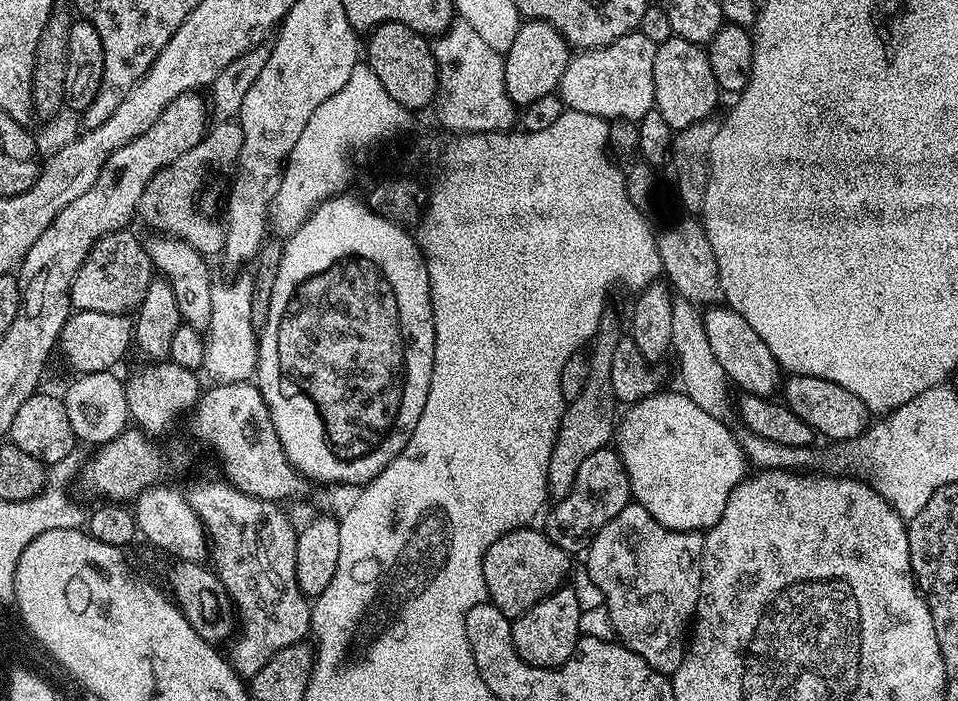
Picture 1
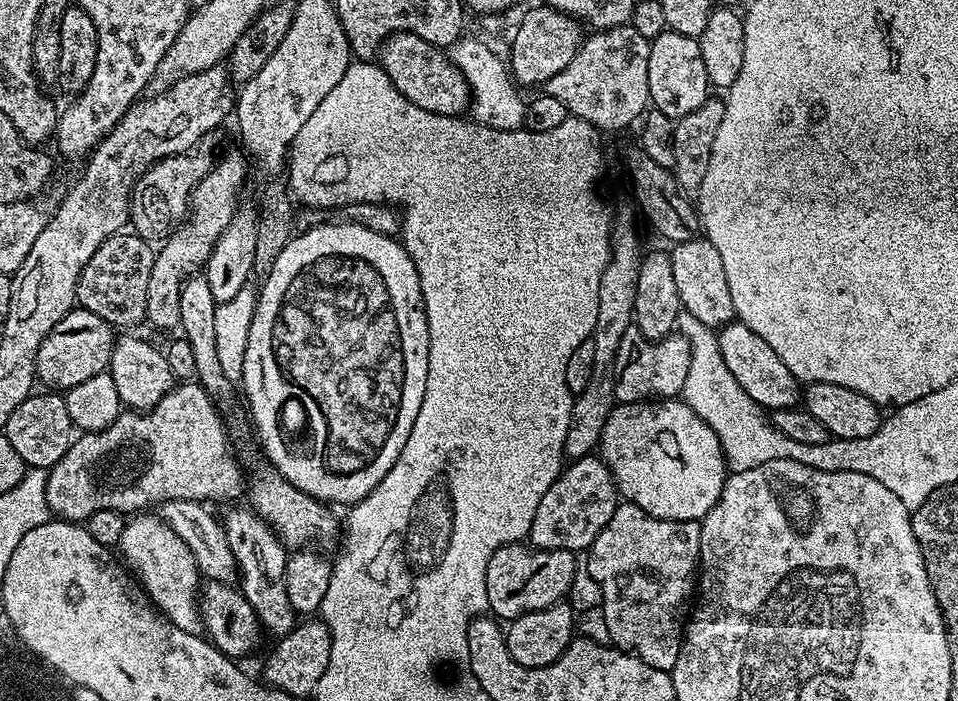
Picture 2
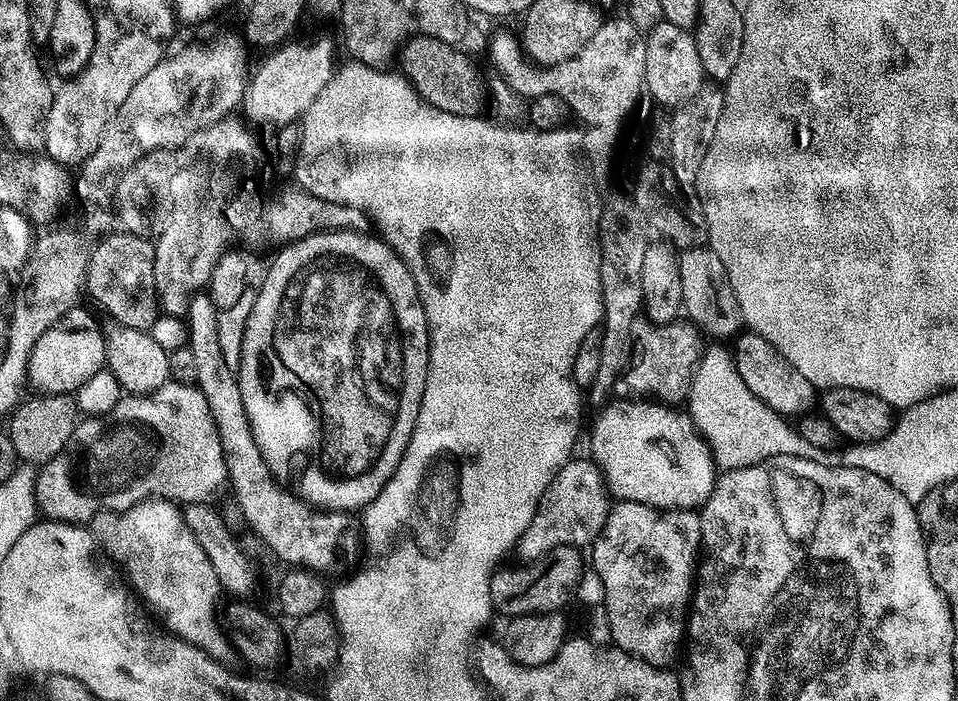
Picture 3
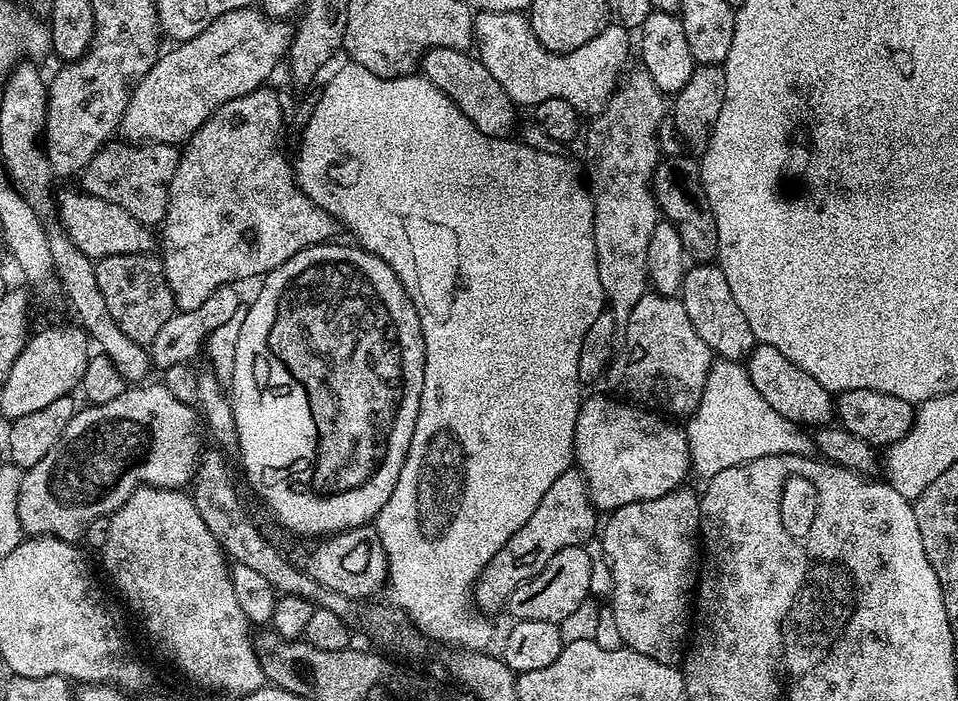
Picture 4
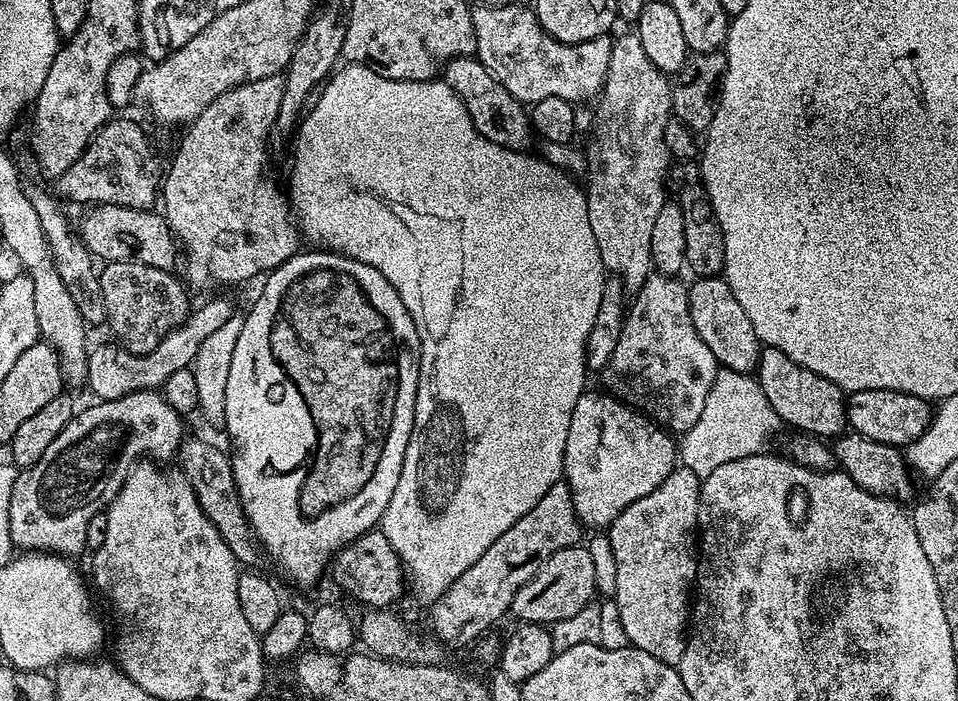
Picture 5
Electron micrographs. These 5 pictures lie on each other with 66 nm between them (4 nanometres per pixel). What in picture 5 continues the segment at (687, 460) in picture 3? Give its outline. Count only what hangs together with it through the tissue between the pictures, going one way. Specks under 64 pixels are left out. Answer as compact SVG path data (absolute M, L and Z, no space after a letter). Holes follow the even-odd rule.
M586 390L578 398L578 406L574 406L574 414L570 418L570 430L566 434L566 450L564 451L564 474L576 516L585 529L607 529L630 506L630 502L638 502L638 498L646 498L650 490L662 486L662 482L678 464L678 444L656 421L651 420L643 412L627 405L607 391L592 392Z

